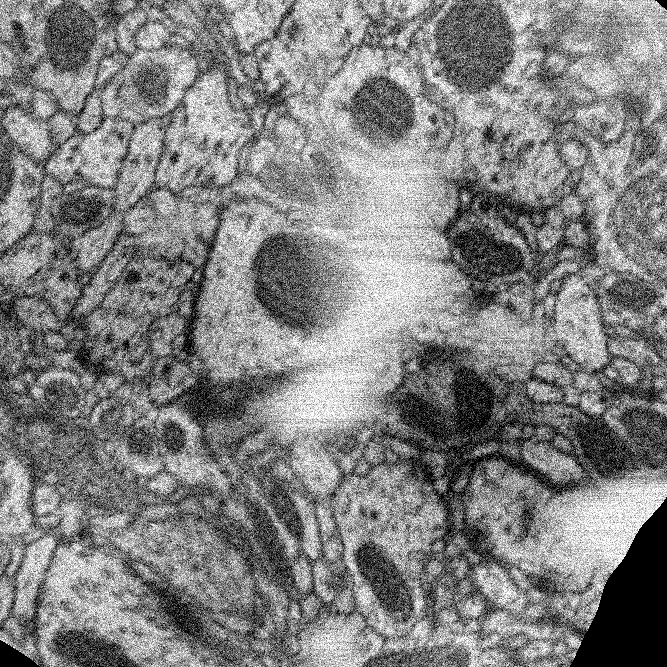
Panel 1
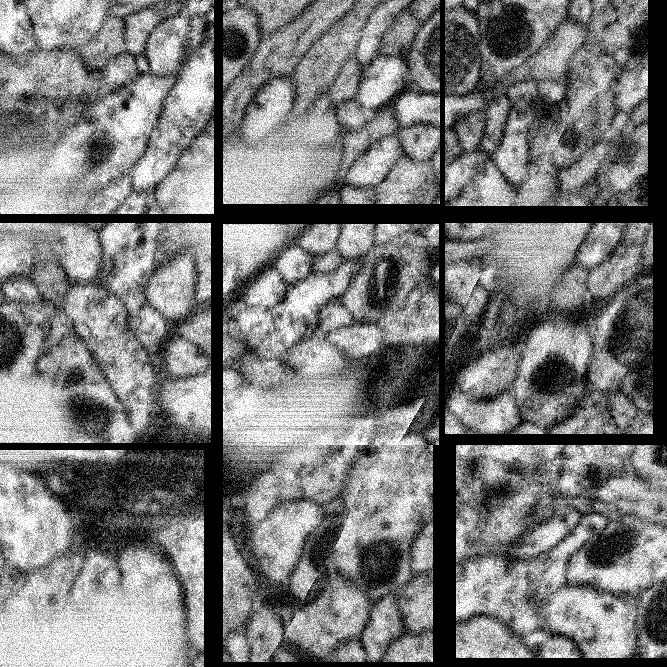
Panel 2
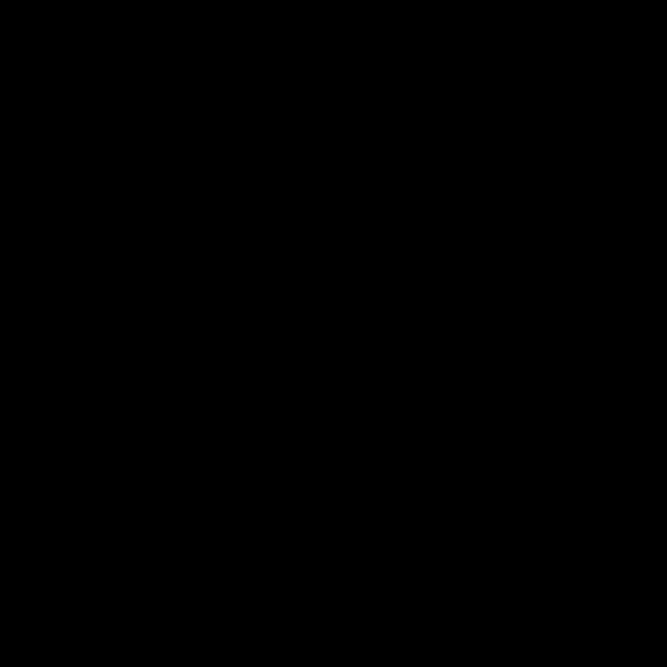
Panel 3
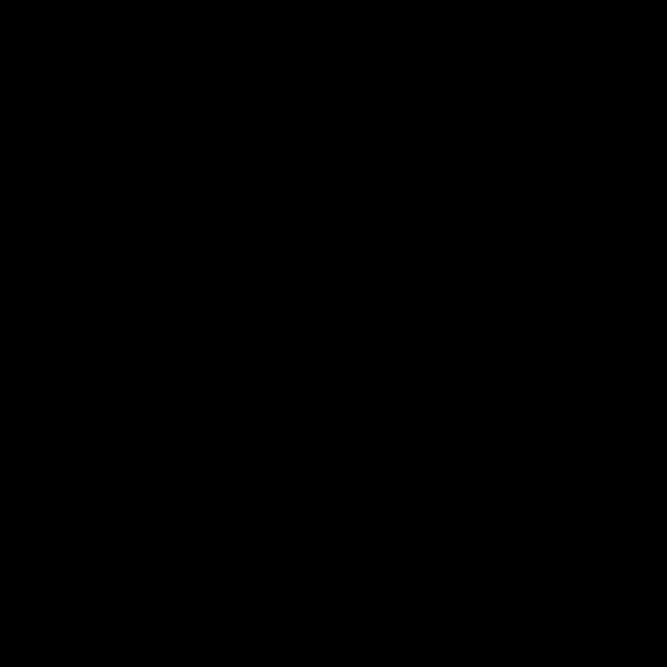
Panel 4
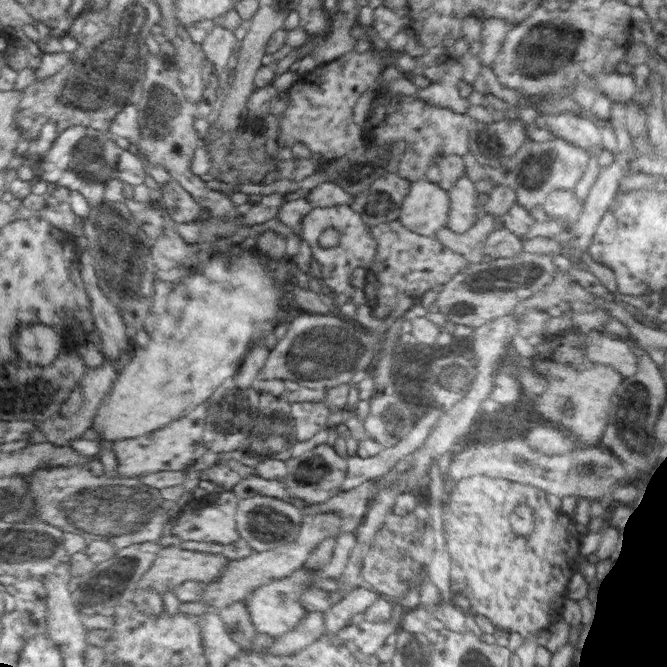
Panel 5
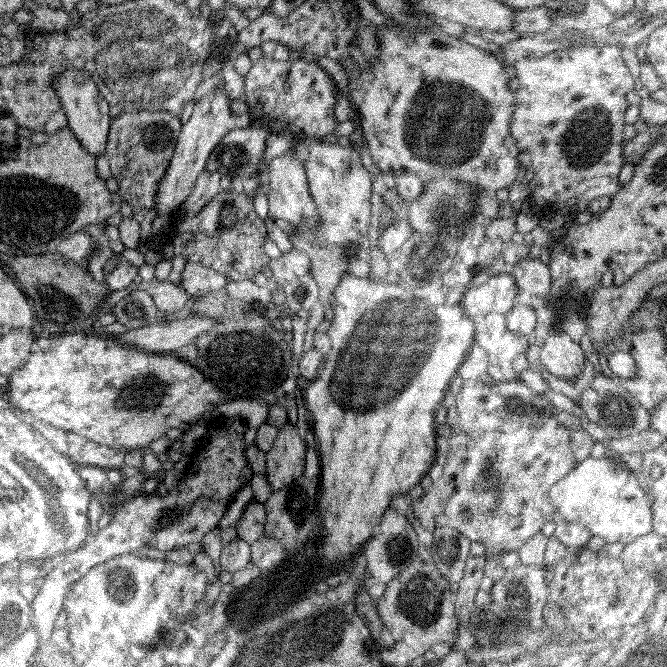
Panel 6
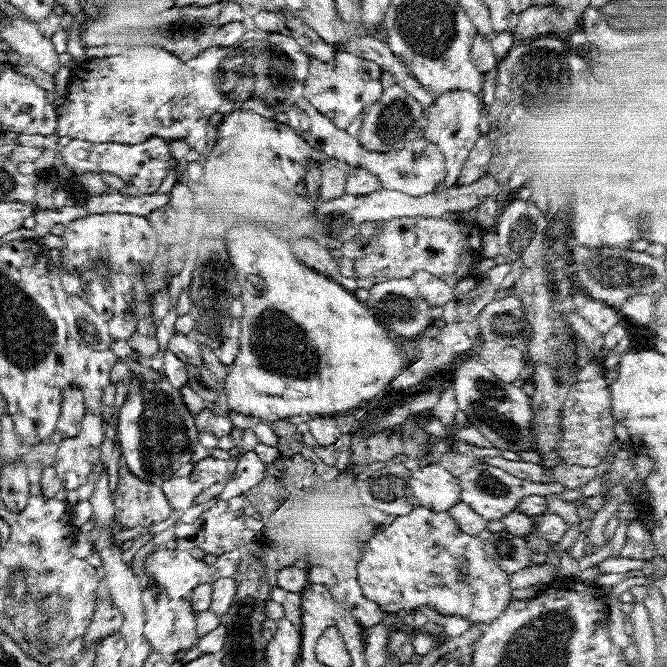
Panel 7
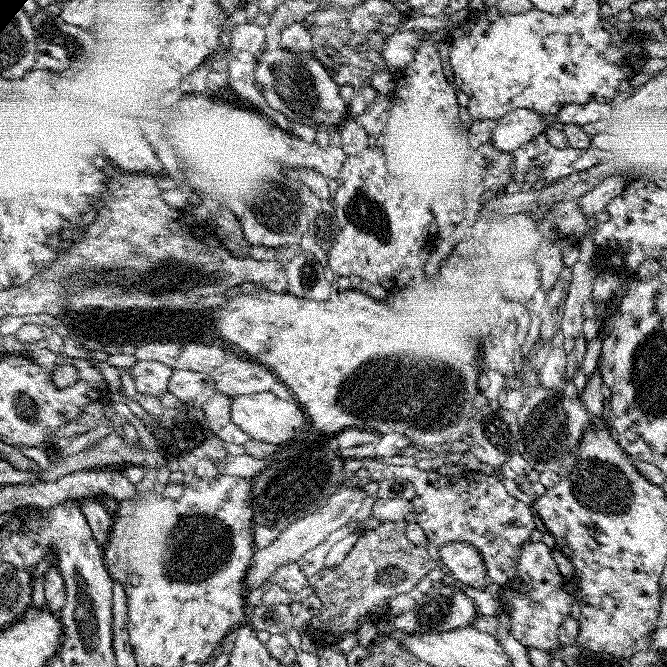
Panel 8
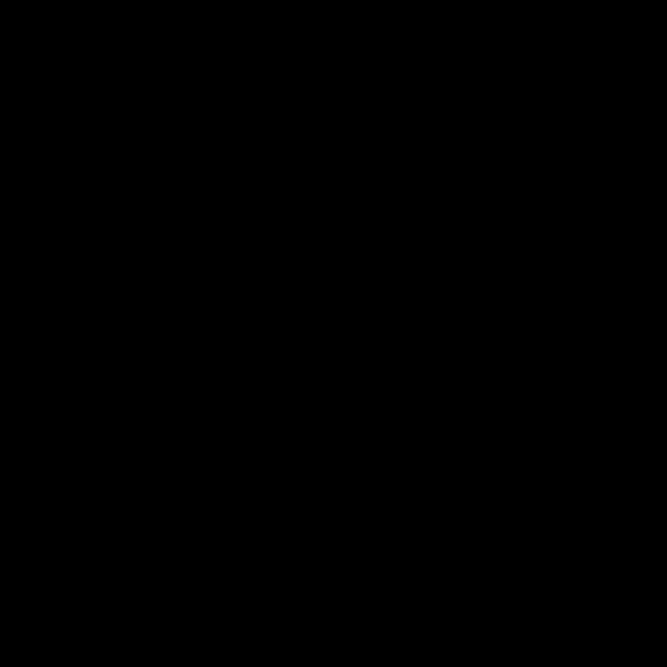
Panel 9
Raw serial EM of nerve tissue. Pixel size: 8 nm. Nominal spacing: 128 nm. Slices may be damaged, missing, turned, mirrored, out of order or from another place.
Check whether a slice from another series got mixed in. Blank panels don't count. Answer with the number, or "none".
2

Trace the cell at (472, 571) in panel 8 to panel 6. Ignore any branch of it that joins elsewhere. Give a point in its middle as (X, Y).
(288, 198)

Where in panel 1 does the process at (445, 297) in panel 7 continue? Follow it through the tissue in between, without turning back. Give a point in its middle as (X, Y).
(163, 334)

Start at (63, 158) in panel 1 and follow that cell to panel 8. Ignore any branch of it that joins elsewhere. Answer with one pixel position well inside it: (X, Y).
(558, 163)

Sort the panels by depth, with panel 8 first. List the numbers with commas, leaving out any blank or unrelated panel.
8, 6, 1, 7, 5

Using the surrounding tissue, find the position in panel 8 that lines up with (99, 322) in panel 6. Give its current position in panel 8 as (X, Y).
(234, 637)

